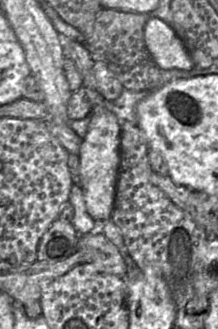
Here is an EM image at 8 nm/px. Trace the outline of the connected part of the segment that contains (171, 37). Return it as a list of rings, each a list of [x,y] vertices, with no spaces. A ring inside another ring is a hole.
[[[149,17],[144,29],[146,47],[155,63],[163,70],[189,71],[195,64],[173,28],[157,17]]]

